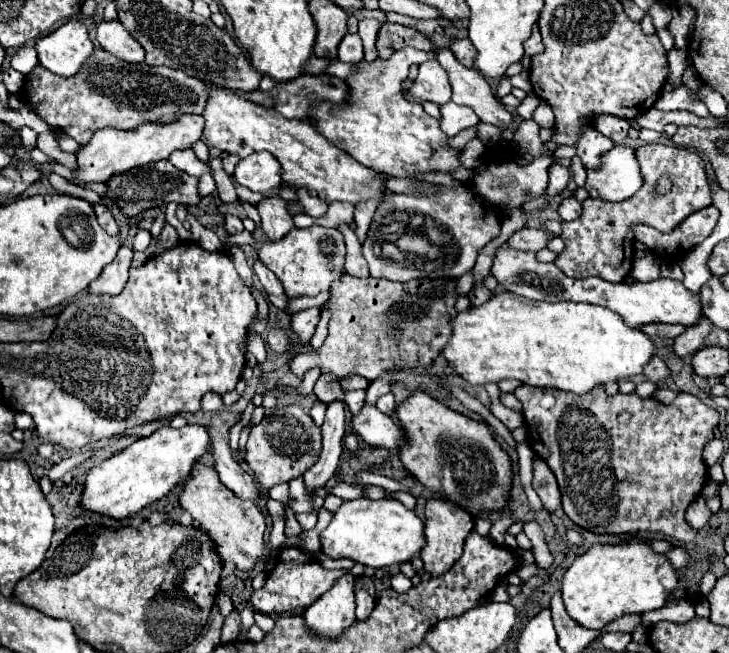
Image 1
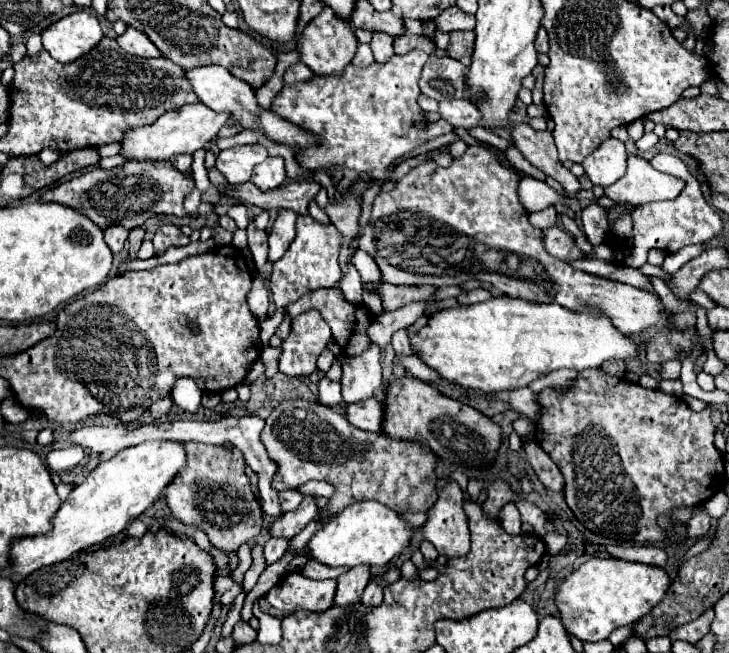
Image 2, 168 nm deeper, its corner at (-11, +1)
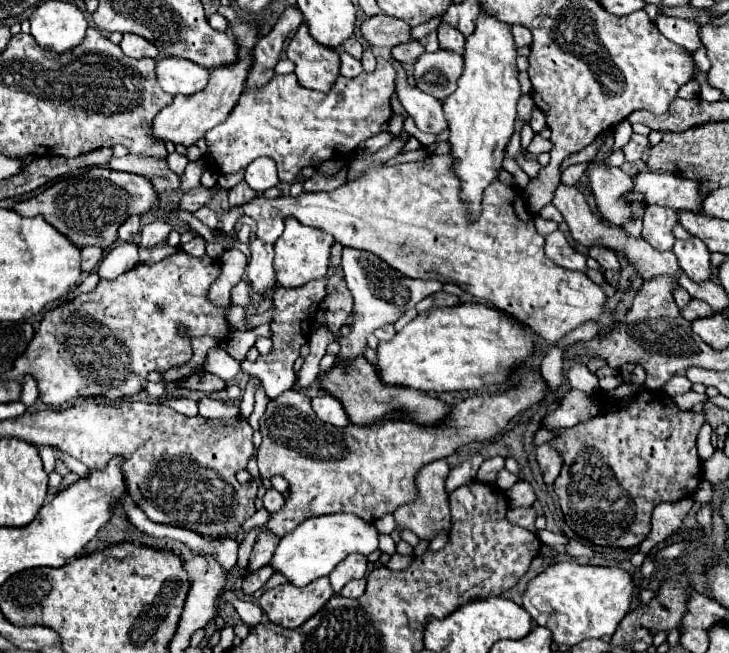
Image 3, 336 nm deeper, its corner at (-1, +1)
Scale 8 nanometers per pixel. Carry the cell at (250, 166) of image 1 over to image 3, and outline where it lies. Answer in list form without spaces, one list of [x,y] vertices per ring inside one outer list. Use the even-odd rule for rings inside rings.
[[[258,157],[254,159],[246,171],[244,171],[244,179],[246,183],[256,191],[266,191],[270,187],[278,185],[278,173],[276,173],[276,163],[272,159],[266,157]]]

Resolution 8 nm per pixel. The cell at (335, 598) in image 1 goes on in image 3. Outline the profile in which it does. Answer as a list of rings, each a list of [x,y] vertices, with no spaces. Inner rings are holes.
[[[348,555],[342,563],[338,563],[338,567],[334,567],[334,571],[328,575],[330,583],[336,591],[336,595],[340,595],[342,587],[352,581],[352,579],[362,579],[366,575],[366,557],[364,555]]]

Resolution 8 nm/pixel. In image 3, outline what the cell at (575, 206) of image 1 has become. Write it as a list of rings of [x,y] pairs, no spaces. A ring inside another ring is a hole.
[[[594,245],[588,249],[588,255],[594,257],[600,265],[604,265],[604,269],[620,269],[618,265],[618,259],[614,255],[614,251],[610,251],[608,247],[602,247],[602,245]]]

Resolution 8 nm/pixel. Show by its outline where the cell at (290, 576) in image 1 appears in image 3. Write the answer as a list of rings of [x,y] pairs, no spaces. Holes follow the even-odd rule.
[[[320,577],[306,587],[294,587],[292,583],[284,583],[268,589],[258,599],[258,603],[272,623],[294,629],[300,627],[314,613],[318,613],[332,595],[334,591],[328,577]]]

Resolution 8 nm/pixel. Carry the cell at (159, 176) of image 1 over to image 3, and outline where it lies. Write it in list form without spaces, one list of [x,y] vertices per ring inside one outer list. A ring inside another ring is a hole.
[[[88,167],[86,171],[76,171],[42,193],[18,201],[14,205],[14,211],[24,217],[44,215],[48,223],[58,227],[60,233],[64,233],[72,243],[76,243],[80,249],[88,245],[100,245],[108,249],[118,237],[118,227],[130,217],[130,215],[142,215],[150,209],[160,205],[160,195],[154,191],[150,179],[142,179],[142,175],[124,173],[124,171],[112,171],[108,167]]]

